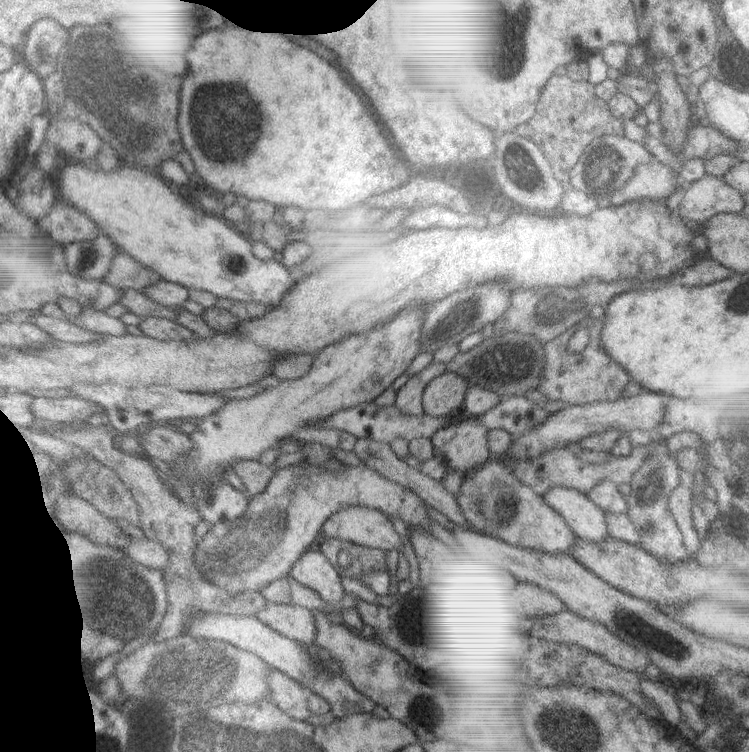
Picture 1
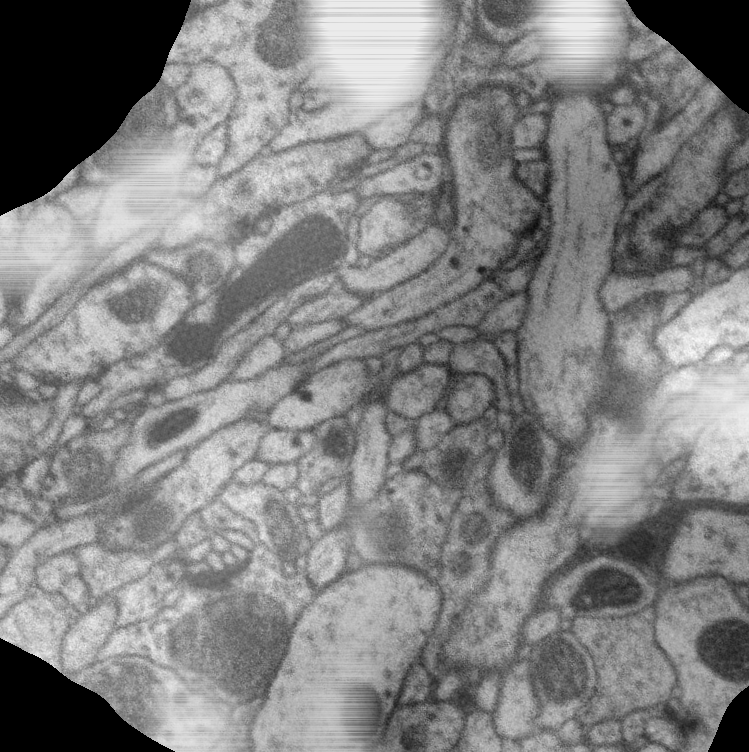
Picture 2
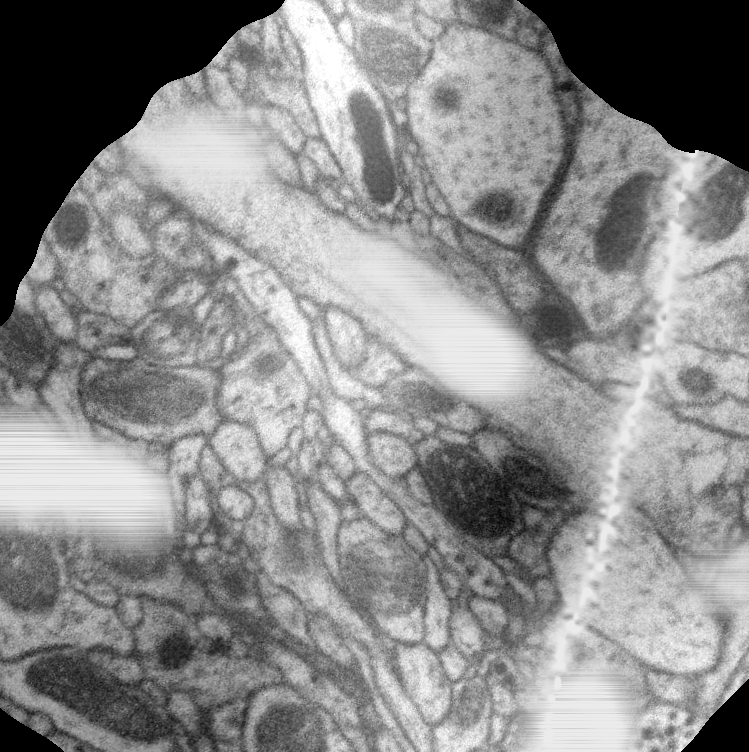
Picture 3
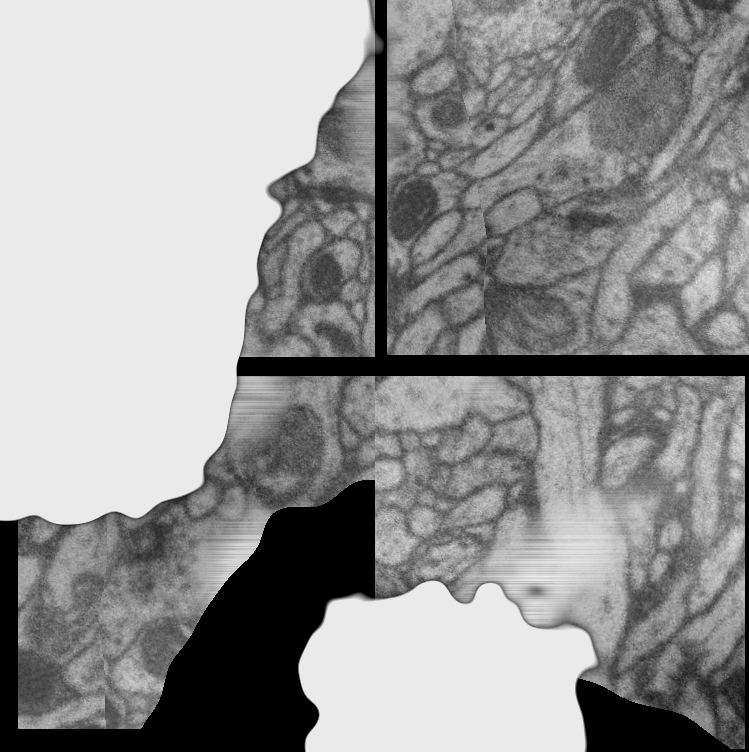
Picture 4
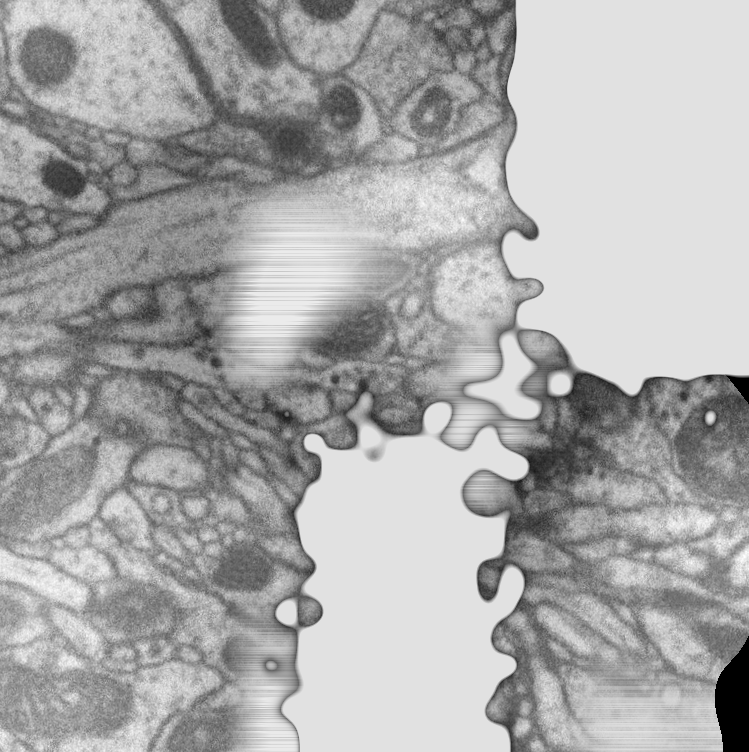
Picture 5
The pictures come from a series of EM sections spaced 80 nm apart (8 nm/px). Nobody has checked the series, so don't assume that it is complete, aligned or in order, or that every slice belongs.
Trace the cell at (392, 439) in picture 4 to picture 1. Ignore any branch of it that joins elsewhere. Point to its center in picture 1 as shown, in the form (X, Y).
(127, 273)

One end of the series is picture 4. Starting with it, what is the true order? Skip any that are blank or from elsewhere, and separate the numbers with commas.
4, 2, 1, 5, 3

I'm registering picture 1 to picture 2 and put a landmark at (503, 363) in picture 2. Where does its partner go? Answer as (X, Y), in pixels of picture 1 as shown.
(401, 391)

